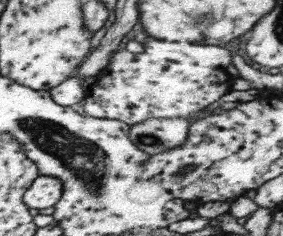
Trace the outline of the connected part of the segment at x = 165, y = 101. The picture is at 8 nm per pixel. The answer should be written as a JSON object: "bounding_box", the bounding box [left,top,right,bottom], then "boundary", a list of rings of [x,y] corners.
{"bounding_box":[82,50,235,126],"boundary":[[[114,50],[94,84],[85,90],[82,110],[98,119],[117,119],[129,126],[145,119],[181,117],[194,123],[202,110],[231,90],[235,79],[218,67],[184,67],[174,61],[158,60],[146,52]]]}

